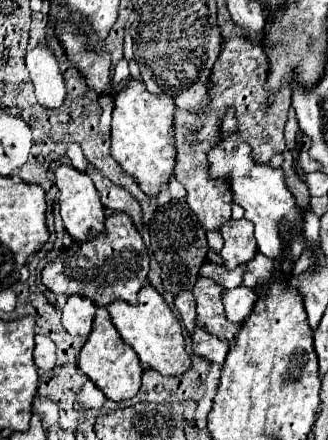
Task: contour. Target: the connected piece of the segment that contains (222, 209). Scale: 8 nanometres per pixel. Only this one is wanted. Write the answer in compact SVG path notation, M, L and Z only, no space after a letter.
M232 37L222 41L222 51L212 67L208 79L208 105L200 111L184 111L176 107L174 113L174 139L176 139L176 167L174 177L186 189L186 201L196 213L204 229L220 229L224 221L230 219L232 193L230 183L224 179L212 179L208 173L208 153L222 141L222 119L228 107L236 109L238 135L252 147L250 157L254 163L264 165L284 151L284 123L290 109L290 87L282 85L278 93L270 93L264 85L268 79L270 61L258 41L248 41L242 37Z

